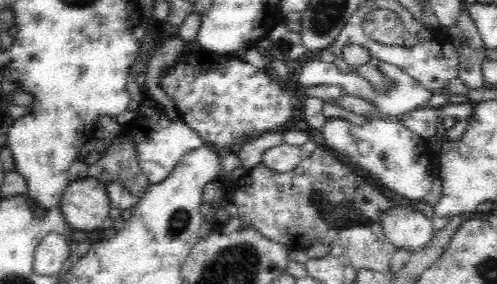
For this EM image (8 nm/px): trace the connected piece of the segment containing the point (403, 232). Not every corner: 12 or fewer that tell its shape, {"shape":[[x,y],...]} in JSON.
{"shape":[[406,207],[382,215],[396,249],[418,251],[434,237],[432,221]]}

